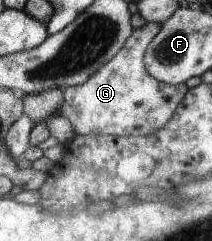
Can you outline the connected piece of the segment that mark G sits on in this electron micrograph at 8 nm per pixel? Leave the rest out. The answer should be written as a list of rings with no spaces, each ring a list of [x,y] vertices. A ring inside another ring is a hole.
[[[145,23],[134,30],[119,52],[80,85],[62,88],[63,100],[58,110],[71,123],[75,135],[113,135],[142,137],[160,129],[188,92],[184,84],[168,85],[154,79],[144,65],[148,42],[160,32],[157,23]]]

